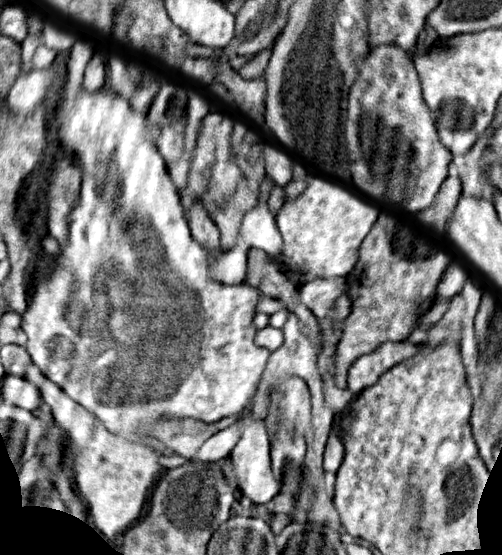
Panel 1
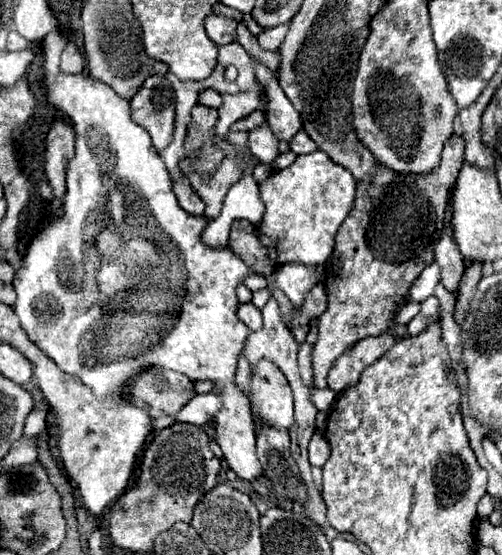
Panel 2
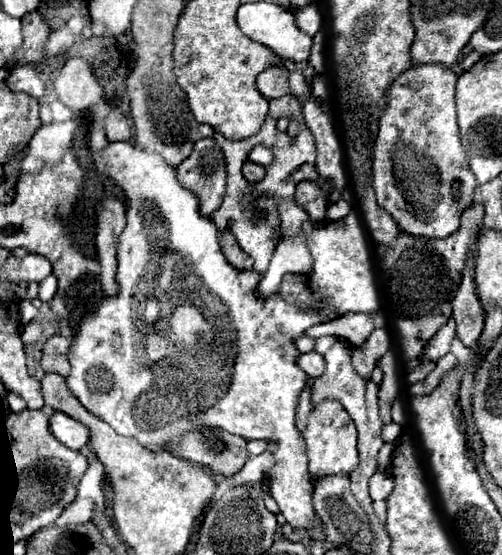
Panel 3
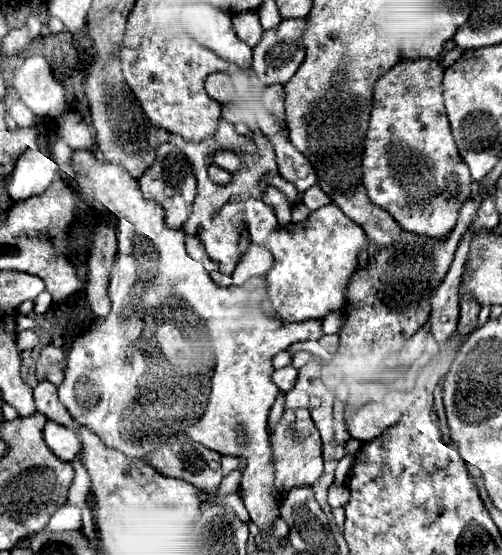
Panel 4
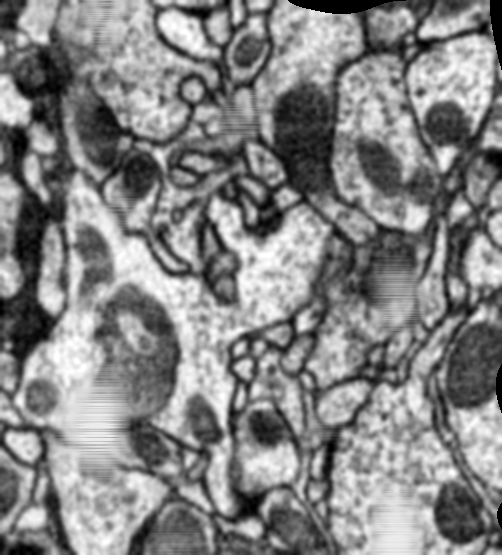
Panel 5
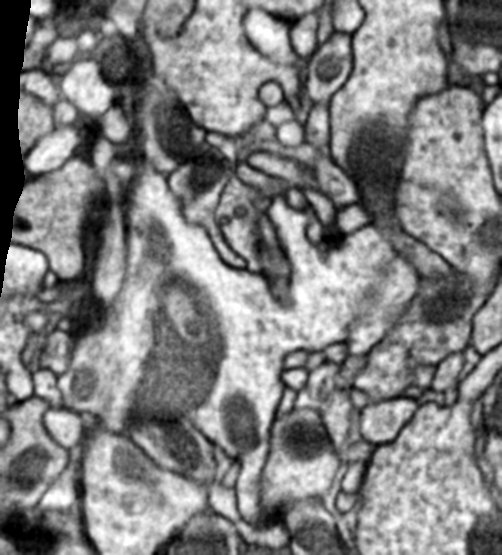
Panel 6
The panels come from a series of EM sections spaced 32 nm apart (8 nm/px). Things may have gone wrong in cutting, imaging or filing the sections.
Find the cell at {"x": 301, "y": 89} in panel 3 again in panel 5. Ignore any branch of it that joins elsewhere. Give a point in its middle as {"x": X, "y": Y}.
{"x": 139, "y": 76}

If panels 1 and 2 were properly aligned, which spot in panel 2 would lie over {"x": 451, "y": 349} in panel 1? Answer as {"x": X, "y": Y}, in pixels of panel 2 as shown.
{"x": 434, "y": 338}

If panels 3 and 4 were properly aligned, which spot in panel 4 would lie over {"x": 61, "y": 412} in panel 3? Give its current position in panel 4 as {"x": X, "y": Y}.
{"x": 51, "y": 420}

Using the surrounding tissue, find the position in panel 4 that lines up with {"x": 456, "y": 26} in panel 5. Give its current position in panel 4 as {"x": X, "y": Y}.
{"x": 495, "y": 35}

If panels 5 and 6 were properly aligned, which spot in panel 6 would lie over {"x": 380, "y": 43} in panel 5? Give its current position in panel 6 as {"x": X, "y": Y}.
{"x": 462, "y": 80}

